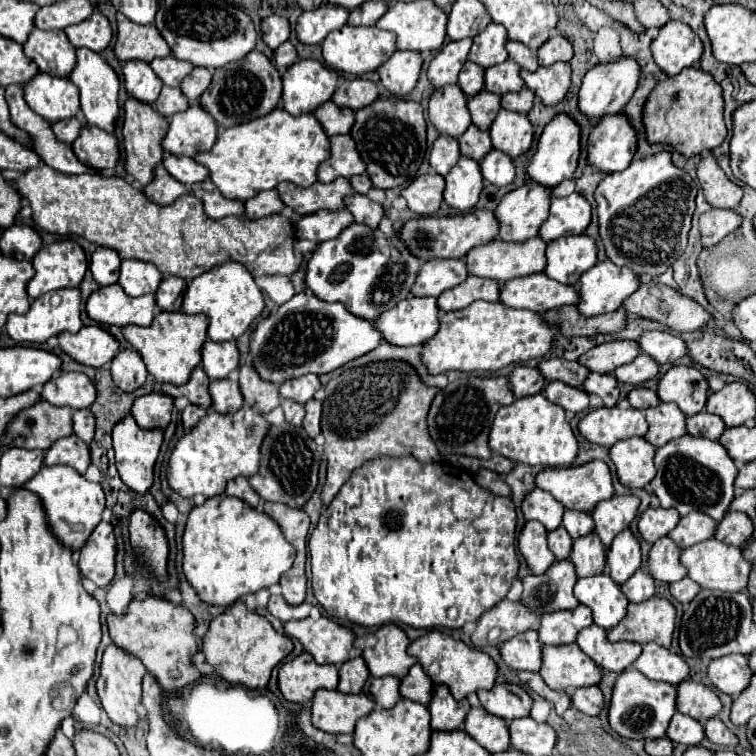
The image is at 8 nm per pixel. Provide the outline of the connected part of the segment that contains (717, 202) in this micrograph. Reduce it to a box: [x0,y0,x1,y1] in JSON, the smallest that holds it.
[698,156,742,208]

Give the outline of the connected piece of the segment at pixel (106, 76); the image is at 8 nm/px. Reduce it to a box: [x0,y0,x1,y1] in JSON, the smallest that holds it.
[70,48,120,132]

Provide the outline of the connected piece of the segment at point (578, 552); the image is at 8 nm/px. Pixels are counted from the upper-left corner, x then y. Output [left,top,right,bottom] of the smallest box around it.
[572,532,606,576]

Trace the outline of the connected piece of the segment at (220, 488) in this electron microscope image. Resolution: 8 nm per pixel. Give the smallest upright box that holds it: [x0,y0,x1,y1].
[168,406,270,498]

